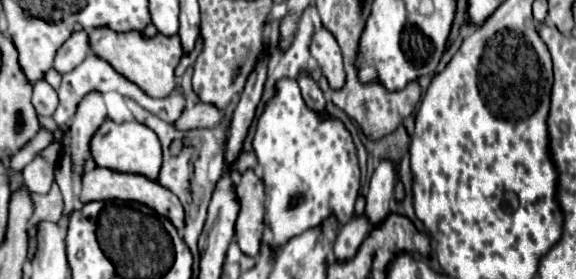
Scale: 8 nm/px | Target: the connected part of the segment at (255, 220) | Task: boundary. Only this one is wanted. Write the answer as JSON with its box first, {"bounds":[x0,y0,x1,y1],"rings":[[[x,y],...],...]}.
{"bounds":[236,169,264,257],"rings":[[[250,169],[242,175],[240,185],[236,187],[236,195],[240,201],[240,213],[236,221],[236,241],[244,255],[256,257],[262,243],[264,233],[264,183]]]}

